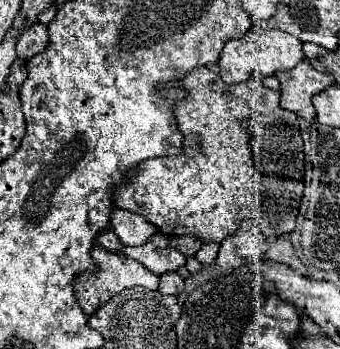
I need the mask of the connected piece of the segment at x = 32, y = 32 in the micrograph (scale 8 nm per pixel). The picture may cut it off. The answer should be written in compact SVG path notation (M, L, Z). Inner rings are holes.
M35 22L33 26L29 26L25 30L25 34L21 34L19 42L17 42L17 58L27 62L31 60L35 54L43 52L49 46L49 34L47 34L47 26L41 22Z

